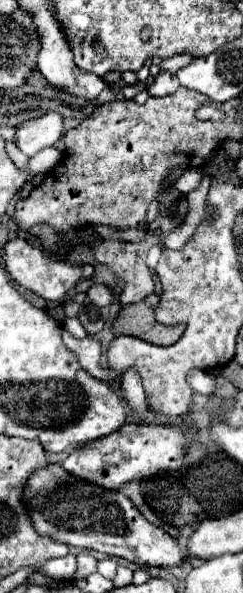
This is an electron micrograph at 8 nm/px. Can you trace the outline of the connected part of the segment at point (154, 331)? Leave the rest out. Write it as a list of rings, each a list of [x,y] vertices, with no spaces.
[[[152,297],[124,305],[112,323],[114,335],[132,335],[152,345],[174,345],[184,333],[184,325],[166,327],[154,321],[154,301]]]

